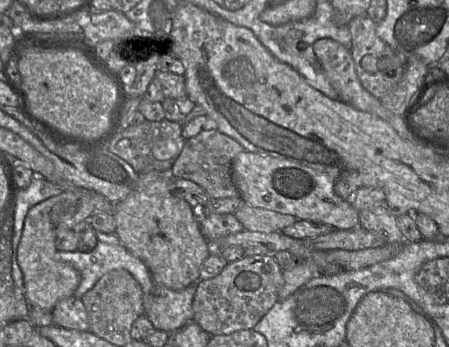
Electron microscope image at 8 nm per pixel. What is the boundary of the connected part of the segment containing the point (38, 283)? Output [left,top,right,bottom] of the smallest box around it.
[18,191,94,311]

